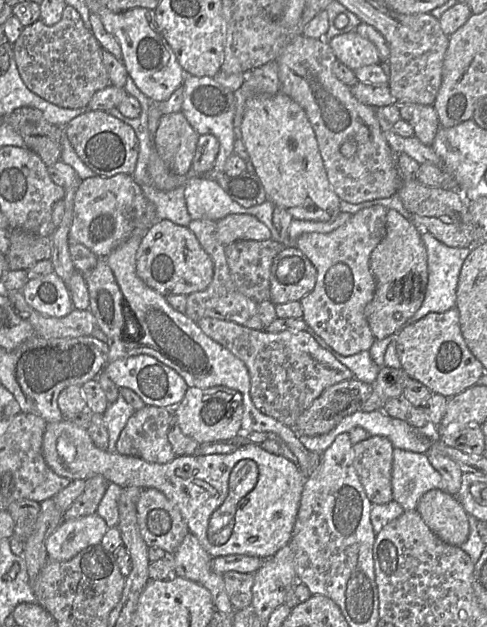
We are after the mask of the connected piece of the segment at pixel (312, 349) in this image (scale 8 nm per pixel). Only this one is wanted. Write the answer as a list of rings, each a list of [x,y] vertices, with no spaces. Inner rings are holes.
[[[202,318],[197,324],[207,336],[227,348],[246,365],[254,406],[288,427],[294,425],[299,415],[326,388],[354,378],[350,369],[323,349],[306,331],[267,333],[215,318]]]

